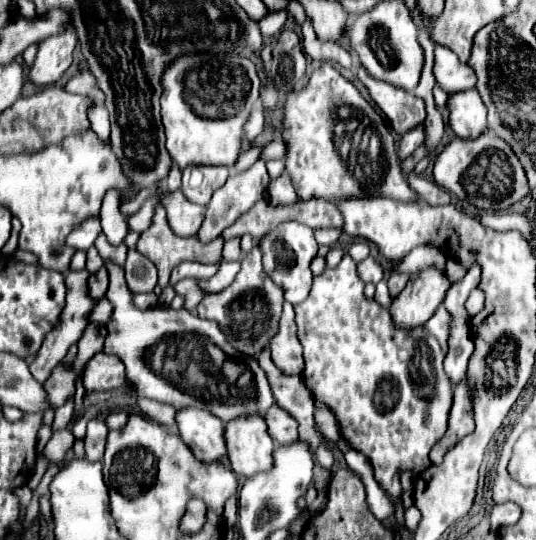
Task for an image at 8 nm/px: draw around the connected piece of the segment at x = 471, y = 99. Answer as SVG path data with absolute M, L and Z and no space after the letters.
M475 89L447 97L449 127L461 139L475 139L487 127L487 107Z

